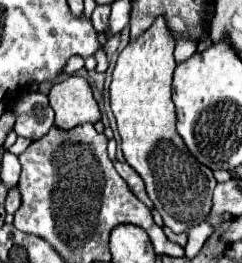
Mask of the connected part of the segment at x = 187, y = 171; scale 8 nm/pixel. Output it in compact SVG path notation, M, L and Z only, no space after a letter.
M158 17L146 33L118 55L110 83L110 105L128 165L146 183L146 193L162 215L164 225L174 233L182 233L208 217L216 179L206 165L194 159L176 131L176 113L170 99L172 73L176 69L172 51L174 39L170 37L164 17Z

